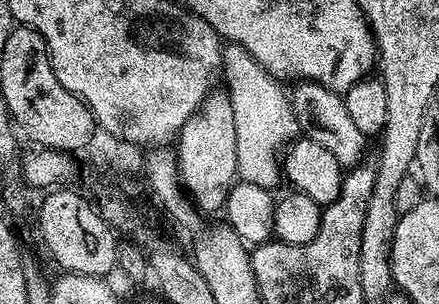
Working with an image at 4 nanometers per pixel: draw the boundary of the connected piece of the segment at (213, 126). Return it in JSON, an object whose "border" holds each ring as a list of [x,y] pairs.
{"border":[[[222,90],[207,93],[199,108],[179,129],[178,136],[180,142],[176,145],[176,157],[181,185],[201,211],[221,209],[237,175],[235,122],[227,93]]]}

